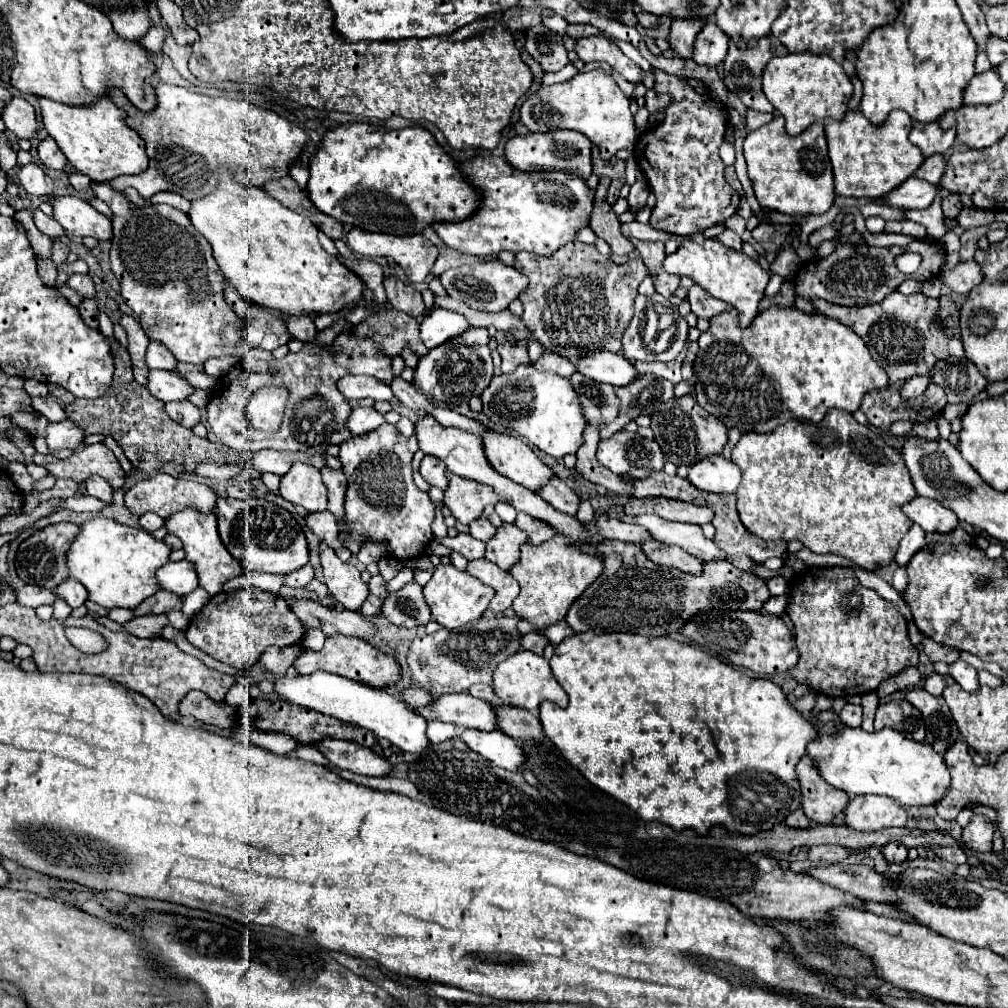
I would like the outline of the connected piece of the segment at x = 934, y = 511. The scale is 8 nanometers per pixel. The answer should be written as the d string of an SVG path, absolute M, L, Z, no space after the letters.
M919 496L915 500L911 500L911 502L907 502L903 506L903 512L911 518L911 522L919 524L925 532L949 534L959 524L953 510L941 508L937 502L925 500L925 498L919 498Z

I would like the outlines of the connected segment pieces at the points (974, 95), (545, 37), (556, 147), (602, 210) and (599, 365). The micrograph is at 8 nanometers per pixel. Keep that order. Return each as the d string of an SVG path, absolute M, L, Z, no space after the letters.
M997 68L975 74L965 88L965 104L993 104L1003 98L1005 84L999 78Z
M545 24L533 26L525 32L525 50L543 66L545 72L557 72L569 64L561 34L549 30Z
M557 130L557 132L545 132L545 134L537 132L537 134L527 134L527 136L513 136L511 140L507 140L505 160L521 172L565 170L587 180L593 174L592 148L591 141L579 132L569 132L569 130Z
M595 200L589 226L599 238L603 238L611 246L613 254L621 256L621 254L629 254L629 252L635 250L631 240L621 234L621 222L607 202Z
M595 352L593 356L579 360L575 366L583 376L611 386L629 386L639 376L635 366L623 354L613 352Z

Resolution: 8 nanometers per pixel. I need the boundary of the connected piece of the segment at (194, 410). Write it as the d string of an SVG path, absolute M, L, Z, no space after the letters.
M187 400L185 402L169 402L169 404L165 404L165 410L171 416L171 420L175 420L177 424L181 424L185 428L193 428L201 422L201 410Z

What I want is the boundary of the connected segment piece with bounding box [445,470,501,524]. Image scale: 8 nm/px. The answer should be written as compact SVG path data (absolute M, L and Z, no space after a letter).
M447 470L449 488L445 490L445 506L451 508L451 514L461 524L471 524L477 520L487 504L497 504L501 498L493 492L493 488L485 484L477 484L475 480L461 478Z

